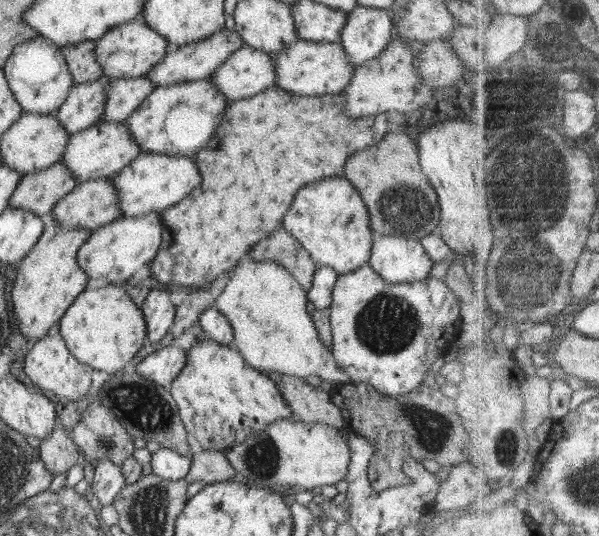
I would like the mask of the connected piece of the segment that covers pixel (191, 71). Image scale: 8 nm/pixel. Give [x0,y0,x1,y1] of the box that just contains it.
[145,27,245,88]

